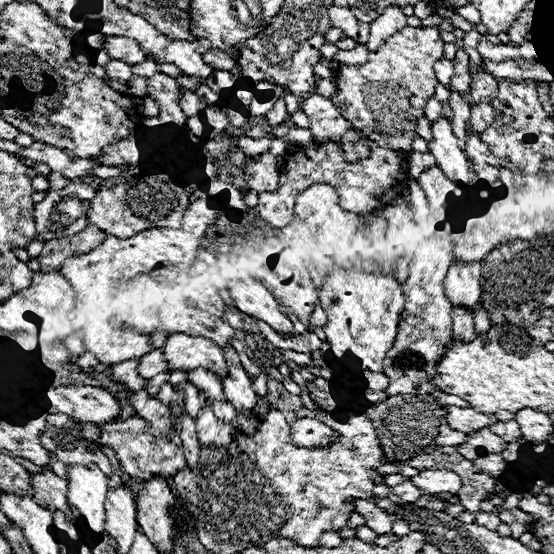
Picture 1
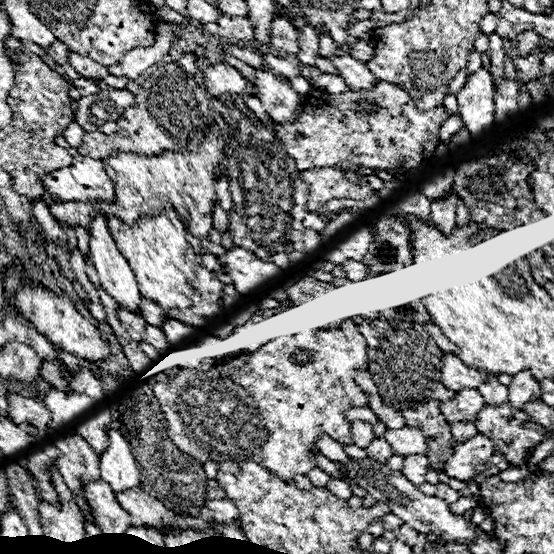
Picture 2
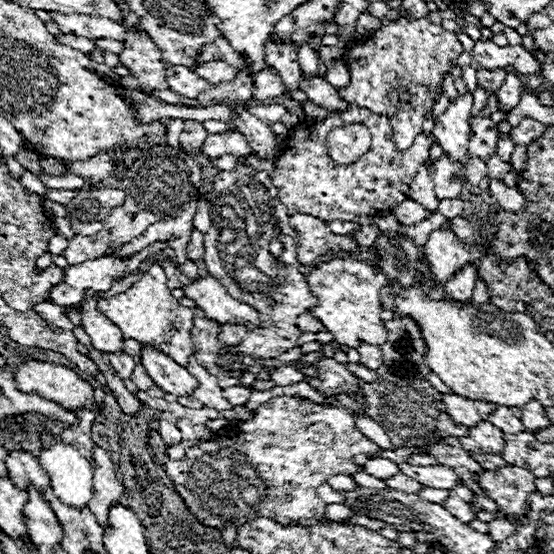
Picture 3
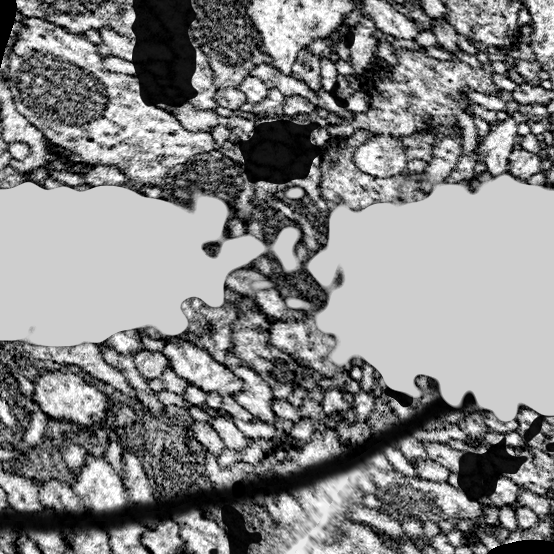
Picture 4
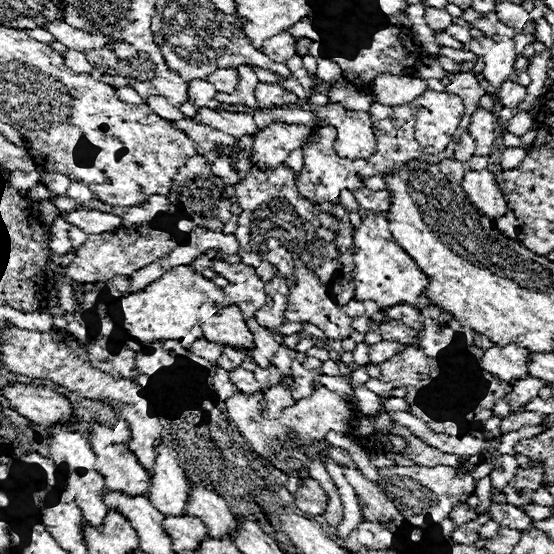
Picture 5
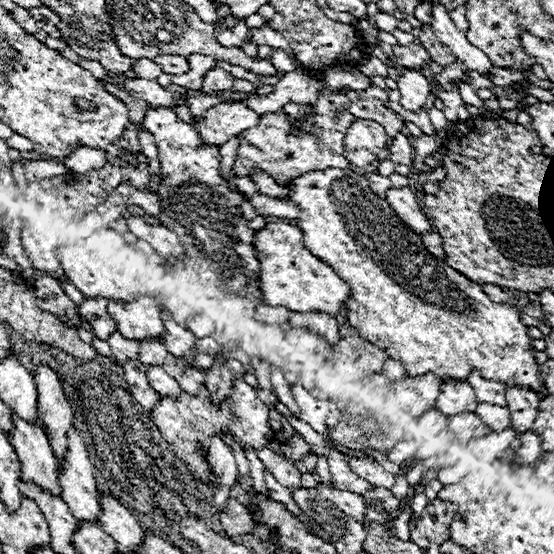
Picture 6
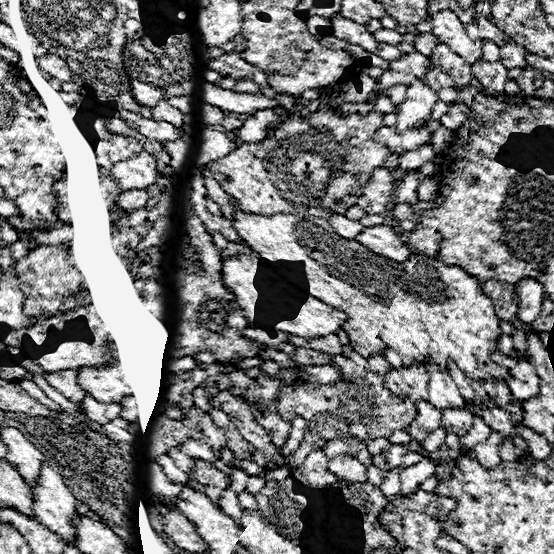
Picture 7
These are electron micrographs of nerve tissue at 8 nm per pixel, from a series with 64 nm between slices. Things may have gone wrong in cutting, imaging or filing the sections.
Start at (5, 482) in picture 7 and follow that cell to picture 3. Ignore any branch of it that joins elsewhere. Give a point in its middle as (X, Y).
(82, 532)

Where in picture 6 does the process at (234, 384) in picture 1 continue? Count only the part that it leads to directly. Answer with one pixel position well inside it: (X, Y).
(179, 338)

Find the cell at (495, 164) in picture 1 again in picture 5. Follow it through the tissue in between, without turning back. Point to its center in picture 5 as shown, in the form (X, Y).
(511, 94)

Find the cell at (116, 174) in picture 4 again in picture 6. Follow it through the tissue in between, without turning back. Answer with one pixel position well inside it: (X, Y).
(19, 142)

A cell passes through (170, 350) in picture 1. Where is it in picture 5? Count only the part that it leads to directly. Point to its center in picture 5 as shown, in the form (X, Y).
(227, 327)

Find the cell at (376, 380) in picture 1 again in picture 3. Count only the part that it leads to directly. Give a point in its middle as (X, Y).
(371, 356)

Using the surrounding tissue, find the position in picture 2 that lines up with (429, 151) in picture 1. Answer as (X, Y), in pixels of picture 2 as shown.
(460, 117)

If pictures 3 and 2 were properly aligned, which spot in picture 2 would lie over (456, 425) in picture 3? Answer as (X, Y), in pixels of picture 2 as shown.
(443, 384)

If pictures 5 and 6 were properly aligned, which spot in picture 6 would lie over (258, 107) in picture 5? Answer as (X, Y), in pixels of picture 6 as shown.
(205, 92)

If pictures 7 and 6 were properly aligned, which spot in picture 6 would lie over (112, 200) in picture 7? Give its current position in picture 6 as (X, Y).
(81, 151)

